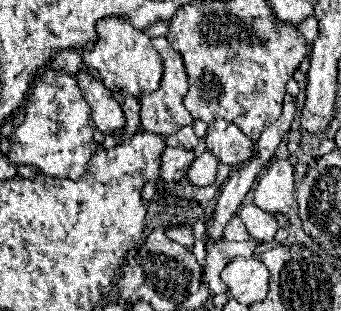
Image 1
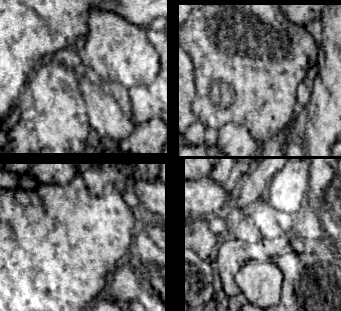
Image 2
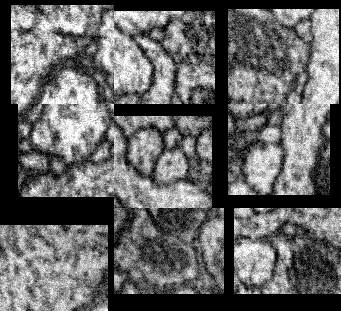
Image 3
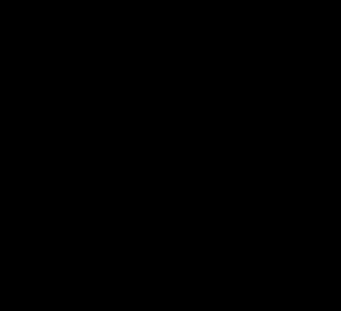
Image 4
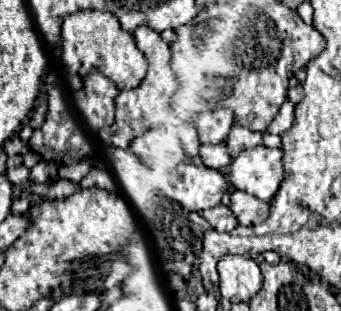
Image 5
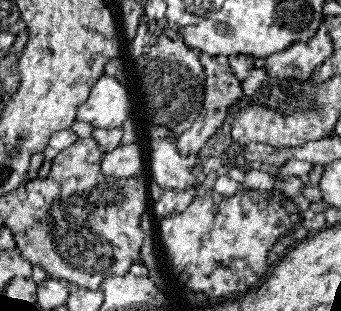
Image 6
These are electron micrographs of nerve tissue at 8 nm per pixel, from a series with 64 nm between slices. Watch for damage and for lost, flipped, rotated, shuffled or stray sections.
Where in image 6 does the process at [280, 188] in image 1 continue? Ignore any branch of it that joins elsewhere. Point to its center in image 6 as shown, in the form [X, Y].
[110, 104]

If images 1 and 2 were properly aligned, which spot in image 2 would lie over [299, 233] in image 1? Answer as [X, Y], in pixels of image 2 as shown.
[313, 236]

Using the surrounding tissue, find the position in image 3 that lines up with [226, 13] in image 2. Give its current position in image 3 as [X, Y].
[205, 19]

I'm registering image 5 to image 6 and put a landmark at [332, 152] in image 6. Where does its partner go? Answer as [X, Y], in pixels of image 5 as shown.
[12, 223]

